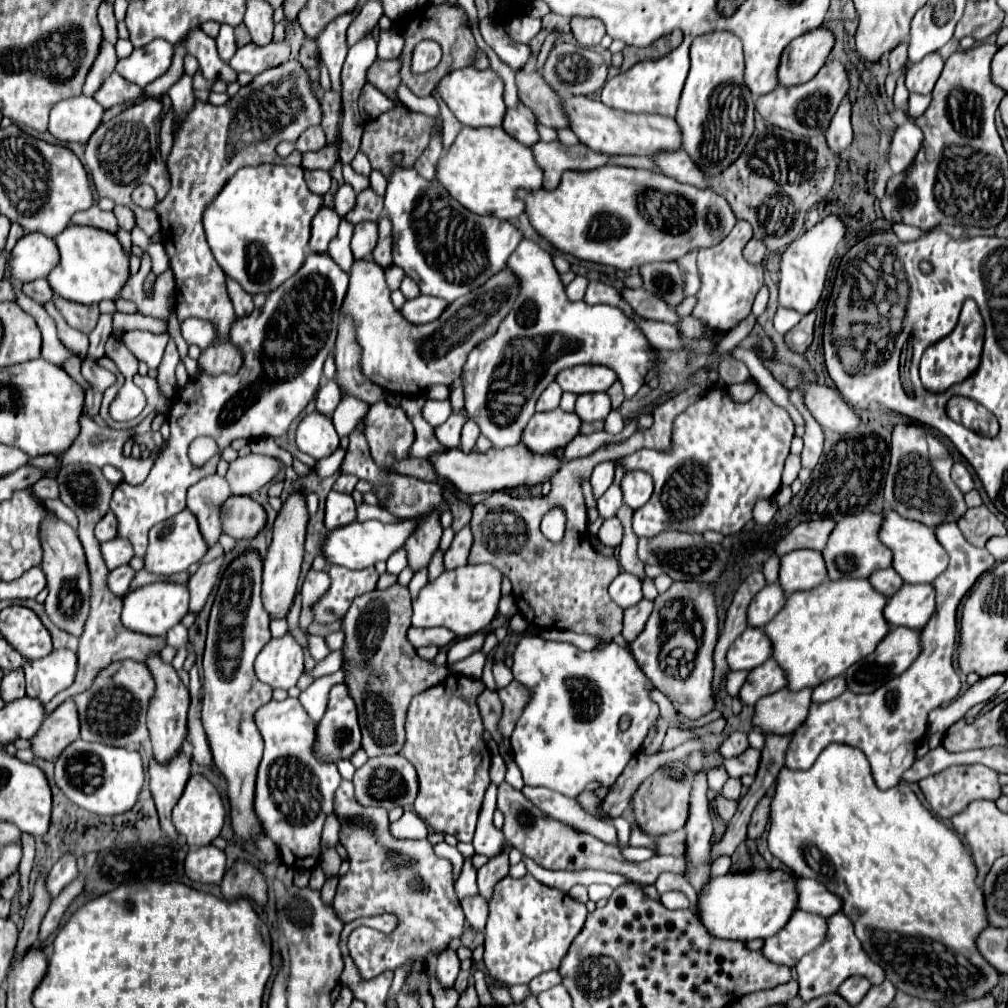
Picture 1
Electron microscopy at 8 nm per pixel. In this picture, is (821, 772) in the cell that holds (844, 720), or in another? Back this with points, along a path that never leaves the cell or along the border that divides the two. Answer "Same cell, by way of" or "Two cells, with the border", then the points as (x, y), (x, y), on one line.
Two cells, with the border (785, 766), (792, 771), (810, 770), (819, 759), (820, 753), (828, 745), (841, 743), (862, 751), (868, 760), (876, 785)

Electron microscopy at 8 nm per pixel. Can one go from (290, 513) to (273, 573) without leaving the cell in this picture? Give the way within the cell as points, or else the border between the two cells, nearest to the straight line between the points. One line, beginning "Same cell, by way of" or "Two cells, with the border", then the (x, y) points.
Same cell, by way of (271, 572)

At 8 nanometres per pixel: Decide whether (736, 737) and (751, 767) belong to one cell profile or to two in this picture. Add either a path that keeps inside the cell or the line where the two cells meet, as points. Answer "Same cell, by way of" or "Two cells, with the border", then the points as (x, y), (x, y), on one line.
Two cells, with the border (723, 760), (731, 759), (732, 757), (737, 757), (738, 755), (744, 753), (746, 749), (750, 748)

